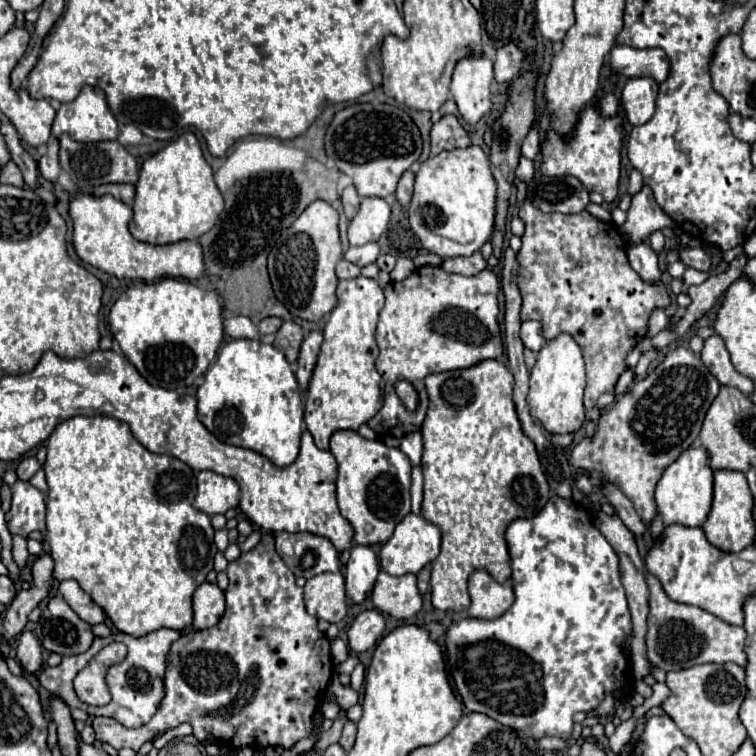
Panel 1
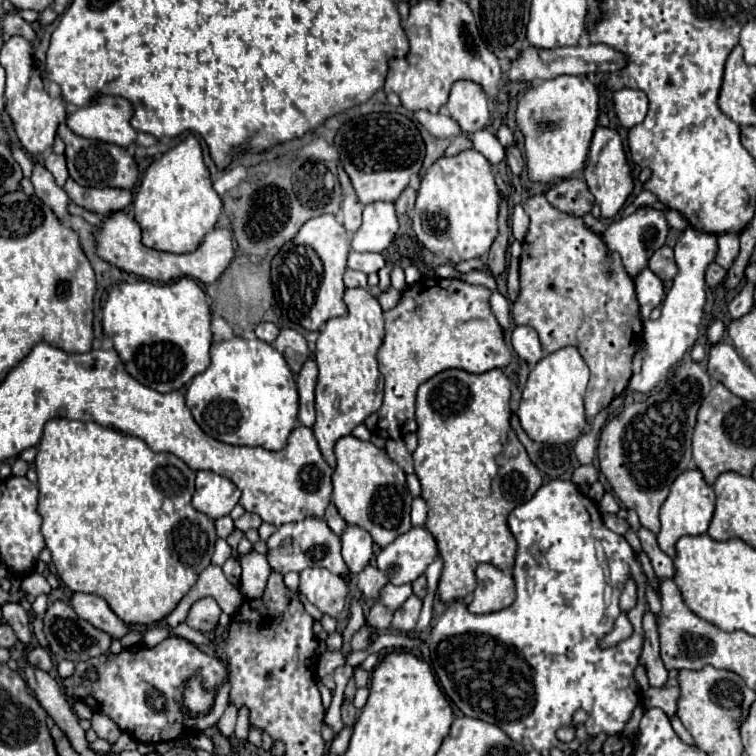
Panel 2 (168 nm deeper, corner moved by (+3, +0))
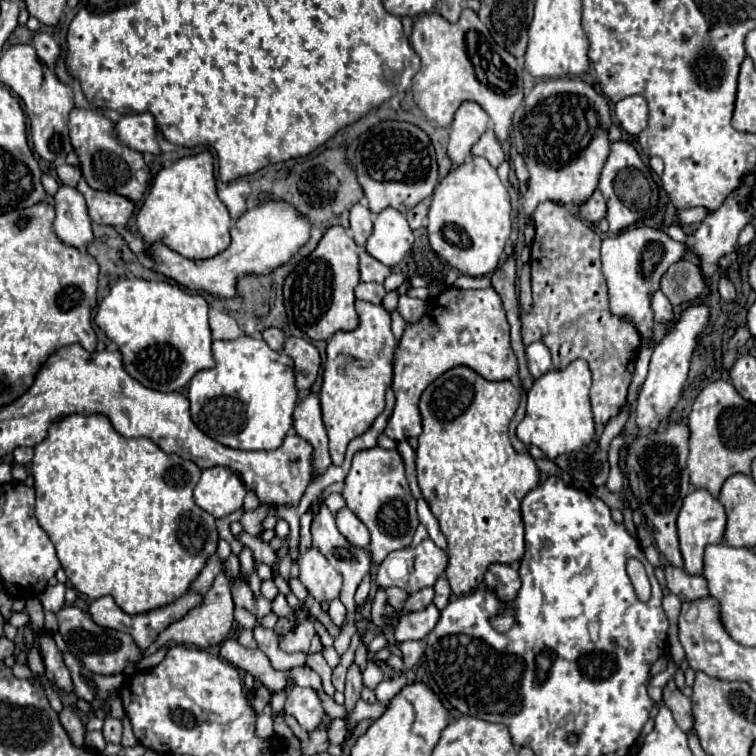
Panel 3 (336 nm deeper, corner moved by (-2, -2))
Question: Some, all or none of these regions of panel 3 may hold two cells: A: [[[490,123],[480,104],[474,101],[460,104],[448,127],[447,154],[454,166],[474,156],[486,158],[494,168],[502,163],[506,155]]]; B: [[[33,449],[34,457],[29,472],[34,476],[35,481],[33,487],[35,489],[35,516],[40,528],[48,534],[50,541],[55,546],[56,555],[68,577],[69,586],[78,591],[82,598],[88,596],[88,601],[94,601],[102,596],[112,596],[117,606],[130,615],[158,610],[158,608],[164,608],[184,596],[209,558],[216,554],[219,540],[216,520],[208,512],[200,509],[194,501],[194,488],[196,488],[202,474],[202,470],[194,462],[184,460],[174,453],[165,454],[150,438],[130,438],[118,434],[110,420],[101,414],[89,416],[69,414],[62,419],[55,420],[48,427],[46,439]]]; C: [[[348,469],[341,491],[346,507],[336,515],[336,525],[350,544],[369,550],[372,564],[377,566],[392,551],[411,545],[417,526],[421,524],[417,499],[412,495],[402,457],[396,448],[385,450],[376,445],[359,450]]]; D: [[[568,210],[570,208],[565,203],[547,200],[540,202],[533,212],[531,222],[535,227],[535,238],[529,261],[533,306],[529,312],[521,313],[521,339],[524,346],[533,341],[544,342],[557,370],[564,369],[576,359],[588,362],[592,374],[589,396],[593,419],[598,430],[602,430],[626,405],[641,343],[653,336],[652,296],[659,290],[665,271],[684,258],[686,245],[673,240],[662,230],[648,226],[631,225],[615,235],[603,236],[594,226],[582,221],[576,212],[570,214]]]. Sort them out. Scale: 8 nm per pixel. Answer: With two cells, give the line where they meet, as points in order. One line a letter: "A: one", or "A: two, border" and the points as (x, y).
A: two, border (490, 128), (471, 146), (471, 156)
B: one
C: two, border (346, 507), (364, 524), (369, 532), (368, 548)
D: two, border (602, 235), (600, 270), (606, 282), (609, 309), (624, 316), (633, 325), (642, 341)

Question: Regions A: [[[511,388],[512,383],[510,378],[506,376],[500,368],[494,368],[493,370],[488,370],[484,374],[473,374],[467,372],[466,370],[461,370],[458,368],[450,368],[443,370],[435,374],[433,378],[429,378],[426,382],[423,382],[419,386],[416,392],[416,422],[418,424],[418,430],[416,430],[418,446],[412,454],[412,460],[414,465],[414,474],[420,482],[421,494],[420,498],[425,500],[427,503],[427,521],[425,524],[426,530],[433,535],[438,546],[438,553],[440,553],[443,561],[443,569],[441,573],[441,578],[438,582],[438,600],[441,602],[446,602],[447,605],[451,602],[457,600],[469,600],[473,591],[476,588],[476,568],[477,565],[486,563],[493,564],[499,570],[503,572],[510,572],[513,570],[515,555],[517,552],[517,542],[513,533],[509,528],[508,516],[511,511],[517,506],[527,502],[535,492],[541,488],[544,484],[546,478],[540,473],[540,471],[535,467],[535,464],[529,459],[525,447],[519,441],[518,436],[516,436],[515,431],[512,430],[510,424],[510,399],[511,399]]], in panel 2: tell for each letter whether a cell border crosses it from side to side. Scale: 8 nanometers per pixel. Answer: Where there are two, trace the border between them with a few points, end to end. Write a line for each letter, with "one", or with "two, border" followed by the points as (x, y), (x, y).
A: one

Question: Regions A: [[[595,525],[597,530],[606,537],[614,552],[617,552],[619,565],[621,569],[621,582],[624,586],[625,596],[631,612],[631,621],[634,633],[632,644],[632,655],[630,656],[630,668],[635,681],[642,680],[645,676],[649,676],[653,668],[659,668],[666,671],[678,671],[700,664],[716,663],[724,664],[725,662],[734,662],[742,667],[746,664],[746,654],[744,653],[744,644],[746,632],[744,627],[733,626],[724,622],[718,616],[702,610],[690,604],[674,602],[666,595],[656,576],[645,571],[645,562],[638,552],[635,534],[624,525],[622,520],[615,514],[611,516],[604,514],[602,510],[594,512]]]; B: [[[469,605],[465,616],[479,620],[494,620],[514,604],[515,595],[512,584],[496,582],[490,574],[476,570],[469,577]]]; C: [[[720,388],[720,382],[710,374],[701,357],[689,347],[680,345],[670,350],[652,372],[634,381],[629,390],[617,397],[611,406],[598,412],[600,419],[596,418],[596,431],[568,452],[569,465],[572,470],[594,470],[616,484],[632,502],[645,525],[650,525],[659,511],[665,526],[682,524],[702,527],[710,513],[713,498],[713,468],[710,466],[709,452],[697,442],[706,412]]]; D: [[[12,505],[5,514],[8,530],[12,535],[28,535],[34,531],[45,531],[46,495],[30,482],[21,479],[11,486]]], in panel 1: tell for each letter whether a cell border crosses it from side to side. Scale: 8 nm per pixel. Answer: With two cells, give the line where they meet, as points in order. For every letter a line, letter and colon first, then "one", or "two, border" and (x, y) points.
A: two, border (646, 572), (644, 580), (648, 588), (648, 610), (644, 645), (647, 661), (653, 667)
B: one
C: two, border (696, 444), (689, 445), (661, 473), (655, 483), (654, 501), (657, 510)
D: one

